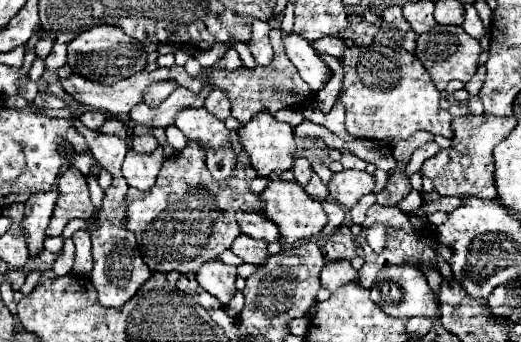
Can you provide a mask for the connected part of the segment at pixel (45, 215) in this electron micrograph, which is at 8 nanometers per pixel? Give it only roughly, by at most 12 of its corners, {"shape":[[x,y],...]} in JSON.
{"shape":[[56,192],[34,194],[22,228],[30,256],[44,250]]}

